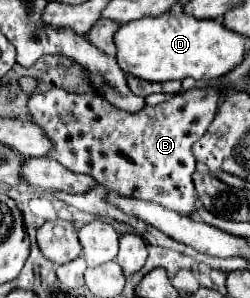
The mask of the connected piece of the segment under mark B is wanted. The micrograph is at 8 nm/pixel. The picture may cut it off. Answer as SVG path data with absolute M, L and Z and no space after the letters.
M194 88L170 100L128 114L118 110L96 92L70 94L66 90L34 92L26 104L30 122L40 126L52 140L50 158L58 160L72 172L92 176L108 192L158 202L164 208L184 216L194 216L196 190L192 184L194 154L192 144L200 140L218 108L220 90Z

